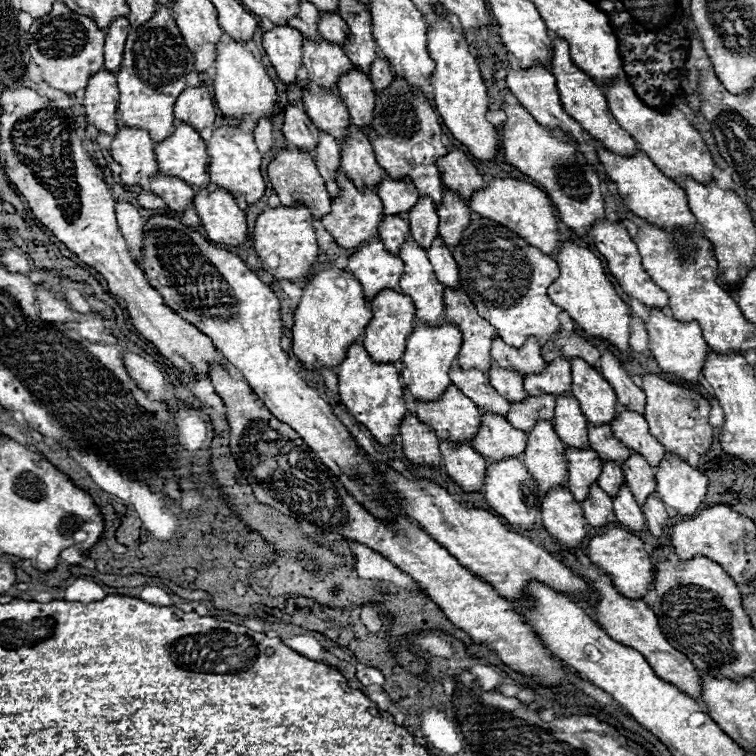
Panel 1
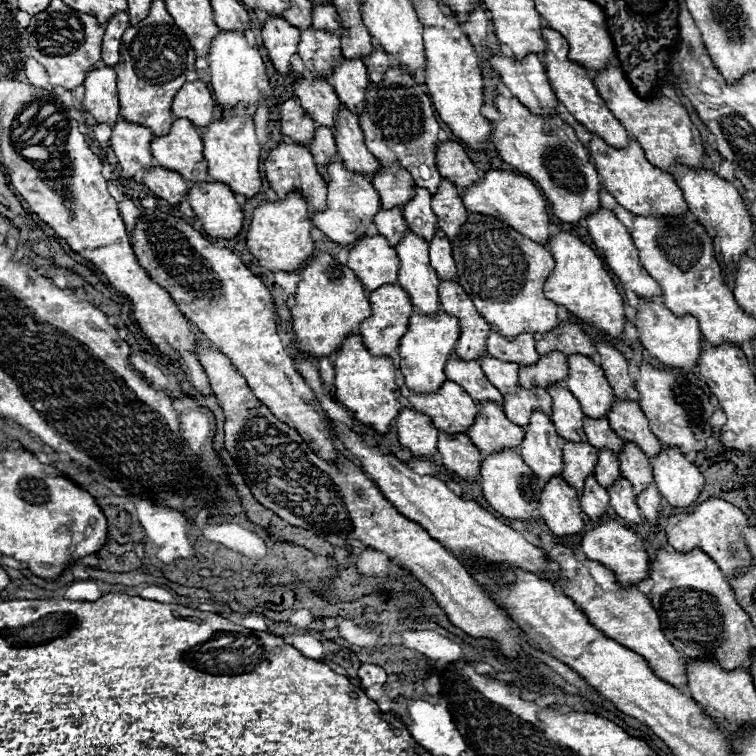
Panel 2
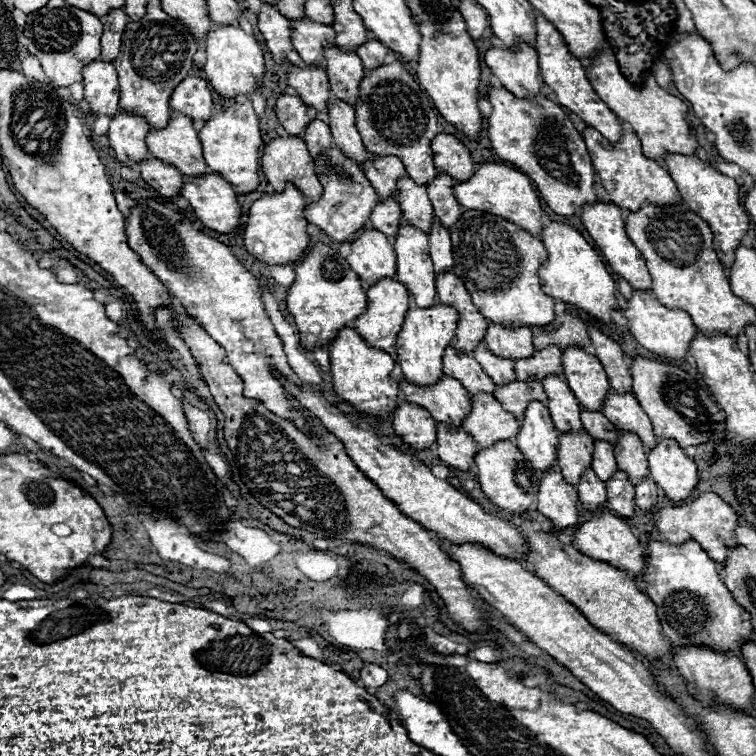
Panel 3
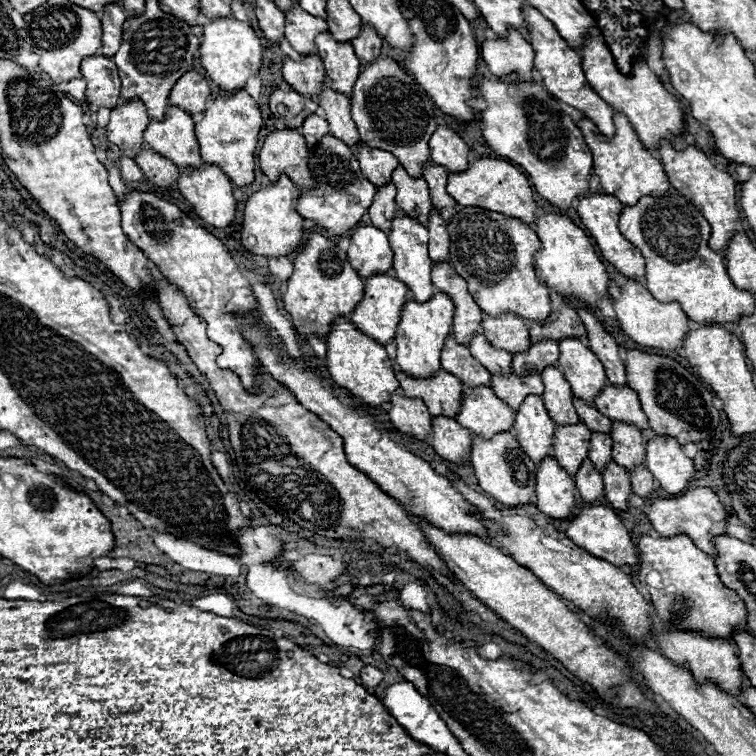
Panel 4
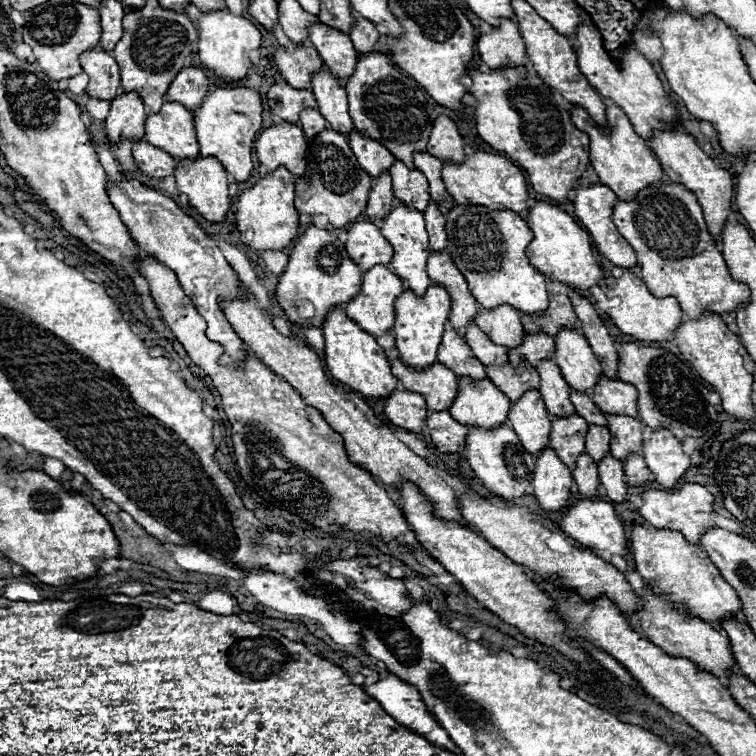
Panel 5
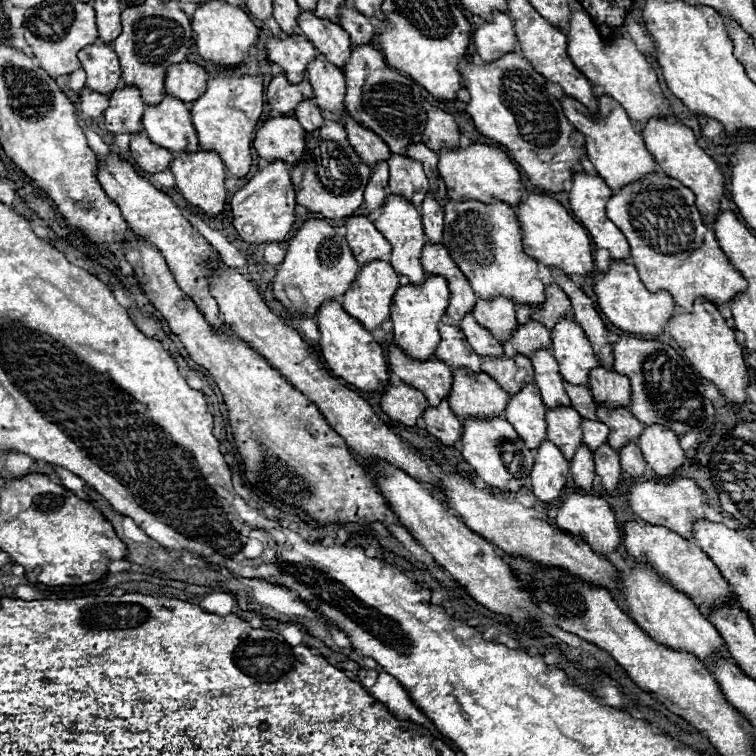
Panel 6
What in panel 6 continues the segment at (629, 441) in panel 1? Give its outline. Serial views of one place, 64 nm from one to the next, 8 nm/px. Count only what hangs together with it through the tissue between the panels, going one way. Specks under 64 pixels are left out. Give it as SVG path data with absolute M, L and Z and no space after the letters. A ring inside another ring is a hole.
M602 366L594 368L590 372L590 384L594 402L606 408L628 408L632 398L632 388L626 376L618 376L612 370L606 370Z

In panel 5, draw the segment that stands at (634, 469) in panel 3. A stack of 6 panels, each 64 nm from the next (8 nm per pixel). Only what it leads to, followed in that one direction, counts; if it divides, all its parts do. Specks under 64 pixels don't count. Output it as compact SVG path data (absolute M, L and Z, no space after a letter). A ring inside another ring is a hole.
M604 414L608 420L608 428L612 434L610 452L616 460L626 462L630 454L642 454L642 428L644 424L632 420L628 416Z

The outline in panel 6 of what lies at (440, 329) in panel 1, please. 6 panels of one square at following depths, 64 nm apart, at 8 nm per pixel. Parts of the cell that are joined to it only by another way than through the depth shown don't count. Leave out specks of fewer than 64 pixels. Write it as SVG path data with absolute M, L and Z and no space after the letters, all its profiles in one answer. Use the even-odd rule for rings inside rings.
M428 276L424 286L400 286L392 298L392 322L394 322L394 342L412 358L428 360L438 346L440 332L438 324L448 308L448 284L440 276Z

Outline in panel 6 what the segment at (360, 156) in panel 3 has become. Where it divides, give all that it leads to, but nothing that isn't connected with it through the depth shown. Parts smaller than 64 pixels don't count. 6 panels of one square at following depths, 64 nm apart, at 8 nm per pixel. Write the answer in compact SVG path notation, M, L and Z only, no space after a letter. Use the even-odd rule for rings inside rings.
M318 54L314 62L308 64L308 80L314 88L316 104L332 114L330 120L344 124L342 116L346 114L346 106L344 106L346 82L340 68L332 66L322 54Z

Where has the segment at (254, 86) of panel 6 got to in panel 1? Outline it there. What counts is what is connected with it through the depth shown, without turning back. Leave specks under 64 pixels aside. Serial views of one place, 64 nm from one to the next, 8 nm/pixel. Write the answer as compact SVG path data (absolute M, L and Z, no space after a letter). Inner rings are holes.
M220 126L214 130L210 142L208 142L208 154L212 158L208 172L212 182L218 188L224 188L234 198L244 198L246 204L256 204L266 190L266 182L260 174L260 152L254 144L254 136L248 130L242 130L240 126Z

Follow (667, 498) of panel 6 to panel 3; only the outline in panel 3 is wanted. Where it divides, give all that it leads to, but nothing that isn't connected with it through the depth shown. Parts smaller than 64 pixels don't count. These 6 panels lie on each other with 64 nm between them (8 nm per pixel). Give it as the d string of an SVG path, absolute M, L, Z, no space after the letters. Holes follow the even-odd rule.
M712 492L702 494L698 498L690 498L688 502L682 502L678 506L666 506L660 512L656 512L654 518L656 518L656 526L660 534L664 536L664 540L668 540L670 544L684 544L686 540L694 540L720 566L726 564L726 556L728 556L726 548L736 542L734 532L740 522L738 512Z

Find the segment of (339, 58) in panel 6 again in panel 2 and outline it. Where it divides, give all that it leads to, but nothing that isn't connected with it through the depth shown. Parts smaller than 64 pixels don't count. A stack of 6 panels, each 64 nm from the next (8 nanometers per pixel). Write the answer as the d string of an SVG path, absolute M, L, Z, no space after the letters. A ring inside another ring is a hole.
M344 60L334 68L334 74L328 80L350 112L358 116L362 112L362 104L366 102L366 84L370 84L366 66L362 60Z

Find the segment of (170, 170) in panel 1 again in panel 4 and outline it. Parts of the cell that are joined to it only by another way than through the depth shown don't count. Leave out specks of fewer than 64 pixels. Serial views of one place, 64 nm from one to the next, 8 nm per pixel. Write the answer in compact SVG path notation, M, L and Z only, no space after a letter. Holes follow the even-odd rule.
M176 106L166 110L164 122L152 120L148 124L144 140L154 152L172 160L178 168L200 168L204 164L194 134L194 120Z

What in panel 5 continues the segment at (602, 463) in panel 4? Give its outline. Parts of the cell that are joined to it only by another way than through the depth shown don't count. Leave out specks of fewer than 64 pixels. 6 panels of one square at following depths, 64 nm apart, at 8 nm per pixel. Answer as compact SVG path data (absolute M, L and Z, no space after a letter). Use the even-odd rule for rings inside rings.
M590 426L586 436L586 454L594 458L594 462L602 460L610 452L610 432L602 426Z

